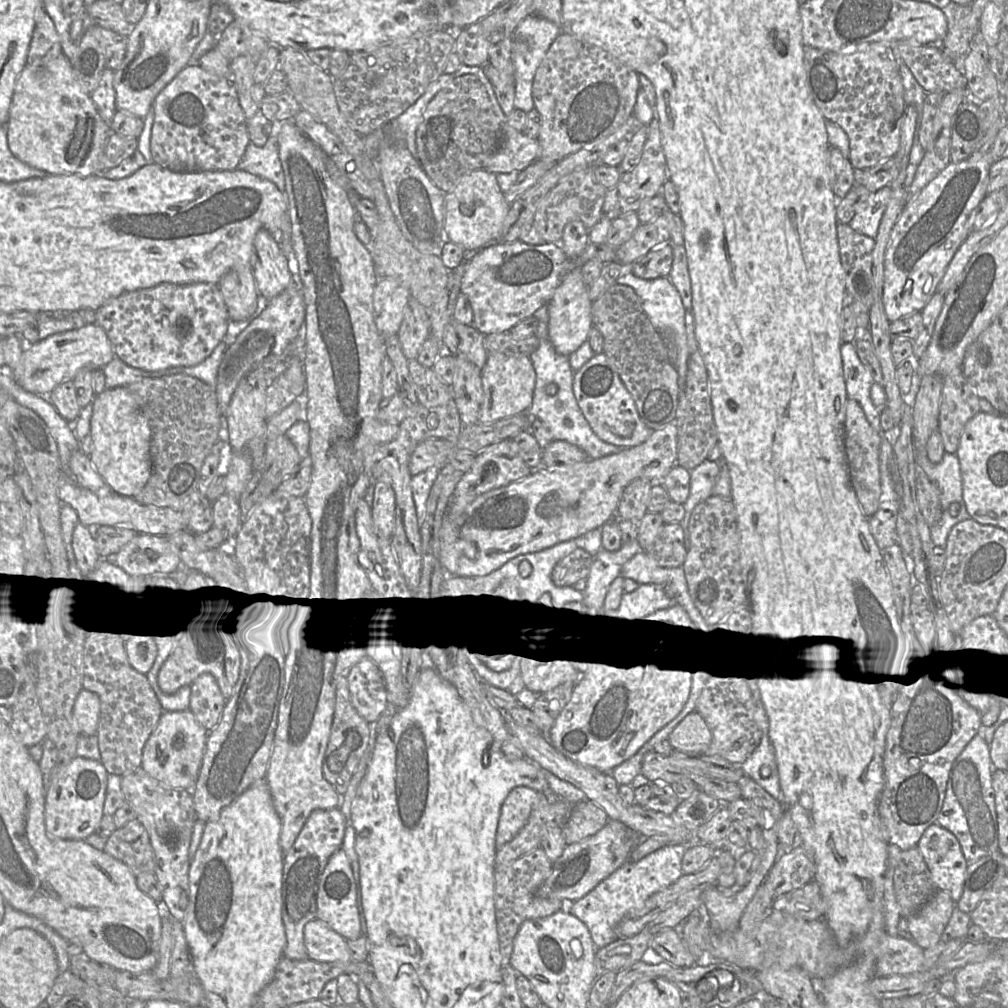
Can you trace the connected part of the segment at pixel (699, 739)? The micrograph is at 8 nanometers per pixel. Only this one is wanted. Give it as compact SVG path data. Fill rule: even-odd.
M695 710L678 723L668 739L675 750L704 753L711 744L712 733L705 719Z

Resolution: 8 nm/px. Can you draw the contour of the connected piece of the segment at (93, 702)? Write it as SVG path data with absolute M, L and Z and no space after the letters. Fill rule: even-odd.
M82 688L73 707L73 717L81 734L96 735L100 707L100 699L97 694Z

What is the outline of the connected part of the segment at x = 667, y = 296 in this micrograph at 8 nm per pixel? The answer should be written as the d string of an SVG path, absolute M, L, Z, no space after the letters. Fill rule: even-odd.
M631 271L620 275L617 283L631 287L641 299L643 310L654 328L664 337L672 348L672 362L678 371L678 385L685 388L690 351L686 332L686 309L681 296L668 277L646 280L636 277Z

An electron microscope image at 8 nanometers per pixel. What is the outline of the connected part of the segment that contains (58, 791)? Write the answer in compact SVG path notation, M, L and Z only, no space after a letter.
M76 756L64 768L46 776L45 827L50 837L85 840L97 832L104 816L108 772L100 761Z

